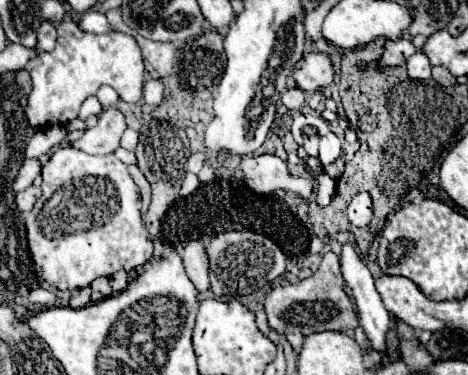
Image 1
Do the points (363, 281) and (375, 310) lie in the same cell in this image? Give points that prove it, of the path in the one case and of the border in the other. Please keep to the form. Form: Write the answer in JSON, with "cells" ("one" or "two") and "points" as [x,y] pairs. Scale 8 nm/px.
{"cells":"one","points":[[370,296]]}

